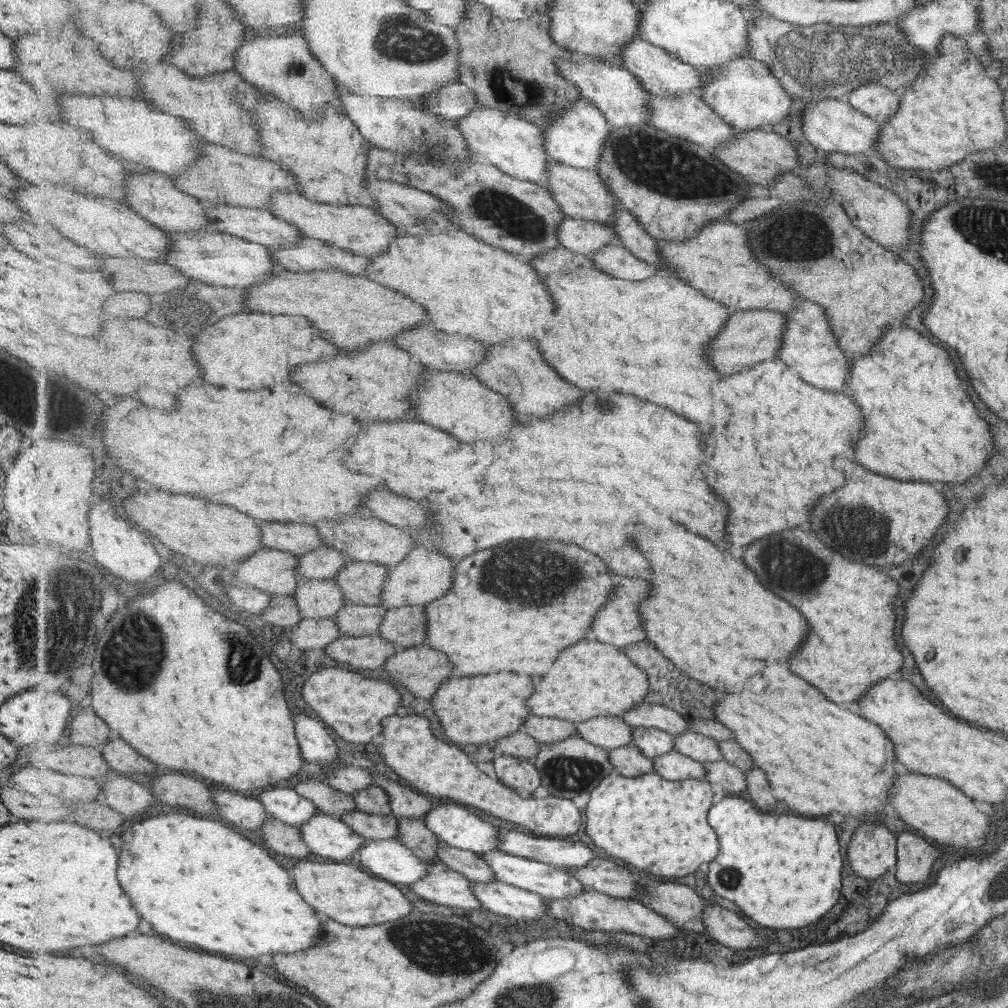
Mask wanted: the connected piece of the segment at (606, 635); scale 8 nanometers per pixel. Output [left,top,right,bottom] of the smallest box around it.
[593,578,651,649]

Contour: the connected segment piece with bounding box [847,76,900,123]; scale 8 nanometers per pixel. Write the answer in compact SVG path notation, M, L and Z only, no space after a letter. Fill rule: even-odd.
M867 76L866 84L851 91L847 101L880 123L891 118L900 108L899 92L881 86Z

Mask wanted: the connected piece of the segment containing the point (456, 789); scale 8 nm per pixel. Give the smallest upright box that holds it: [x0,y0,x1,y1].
[380,716,583,838]

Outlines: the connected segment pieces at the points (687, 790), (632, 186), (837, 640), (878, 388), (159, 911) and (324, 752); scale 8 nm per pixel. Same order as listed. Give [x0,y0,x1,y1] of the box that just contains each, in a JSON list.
[[584,772,719,876],[596,124,753,240],[745,530,903,706],[847,324,993,484],[120,808,323,958],[293,714,339,766]]

